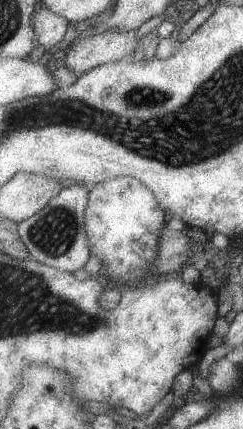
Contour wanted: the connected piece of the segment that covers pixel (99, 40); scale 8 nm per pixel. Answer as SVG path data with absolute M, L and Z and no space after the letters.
M105 31L92 37L83 34L67 52L66 65L78 77L92 68L130 58L139 44L139 34L132 31Z

